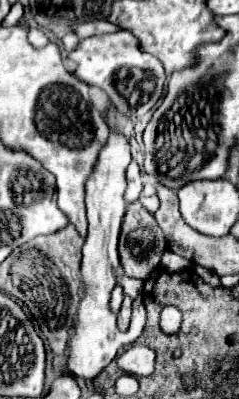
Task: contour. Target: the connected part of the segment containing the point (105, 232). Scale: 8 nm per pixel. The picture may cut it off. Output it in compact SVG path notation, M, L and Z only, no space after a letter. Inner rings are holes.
M110 131L108 143L102 147L94 173L86 181L86 209L88 209L88 235L82 249L82 301L78 309L78 321L68 345L68 369L74 377L92 381L118 351L130 345L143 333L146 324L146 310L142 299L132 303L131 324L125 333L116 327L116 313L110 309L110 293L116 285L116 273L120 267L118 259L118 235L126 211L126 167L130 165L130 145L124 135Z

